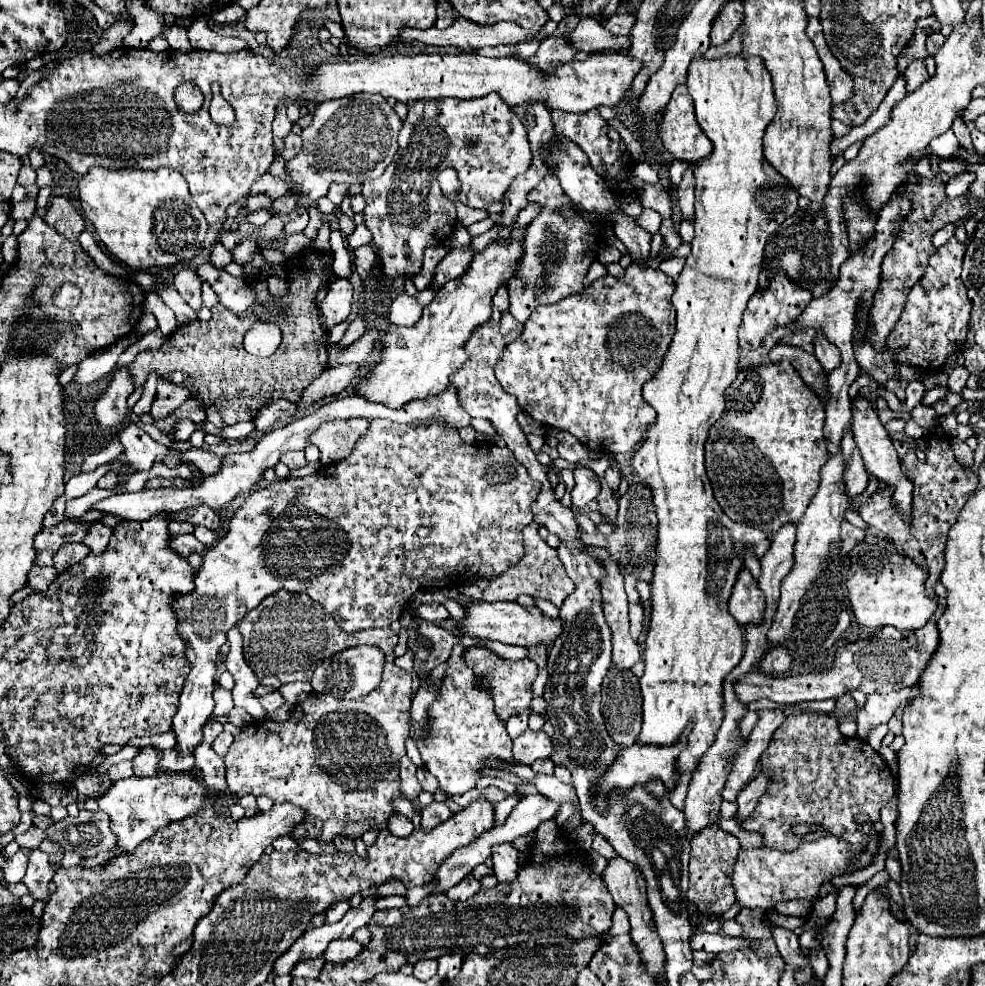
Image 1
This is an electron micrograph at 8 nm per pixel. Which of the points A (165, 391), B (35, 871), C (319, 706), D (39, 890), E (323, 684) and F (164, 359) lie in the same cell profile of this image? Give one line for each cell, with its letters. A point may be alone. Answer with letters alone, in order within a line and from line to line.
A
B D
C
E
F

